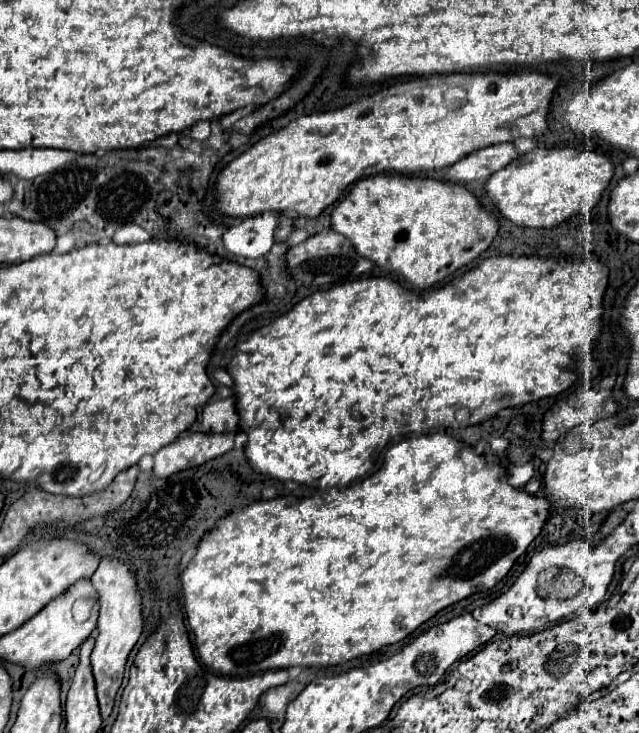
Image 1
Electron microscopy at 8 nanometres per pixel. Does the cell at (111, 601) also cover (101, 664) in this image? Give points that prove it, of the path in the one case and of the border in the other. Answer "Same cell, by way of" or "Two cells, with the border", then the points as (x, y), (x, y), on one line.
Same cell, by way of (99, 661)

